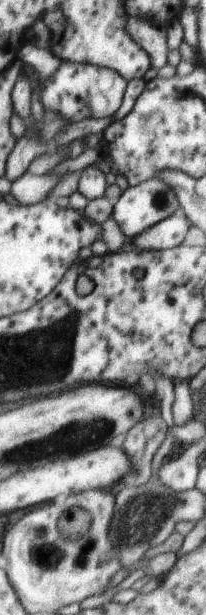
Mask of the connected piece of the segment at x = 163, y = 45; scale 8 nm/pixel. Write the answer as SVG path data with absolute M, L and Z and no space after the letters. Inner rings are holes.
M139 16L128 17L125 24L127 34L150 53L150 68L163 68L167 63L167 31L157 24L142 20Z

